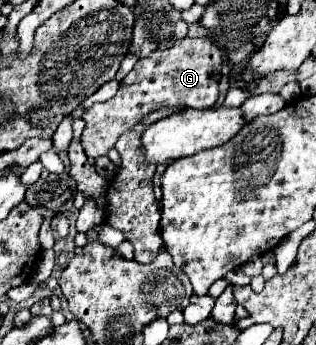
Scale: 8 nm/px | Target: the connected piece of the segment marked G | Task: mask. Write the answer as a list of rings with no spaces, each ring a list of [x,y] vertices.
[[[183,38],[169,50],[157,50],[149,58],[139,58],[135,68],[121,82],[115,98],[93,104],[83,112],[85,130],[81,144],[85,154],[89,158],[105,156],[125,130],[131,130],[143,116],[163,106],[185,104],[187,108],[211,108],[219,98],[219,80],[225,60],[227,52],[209,38]]]

